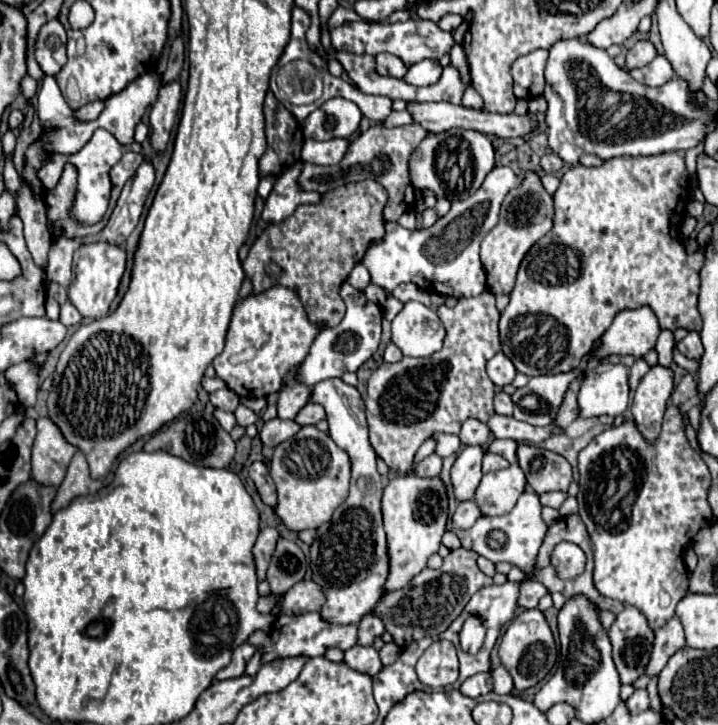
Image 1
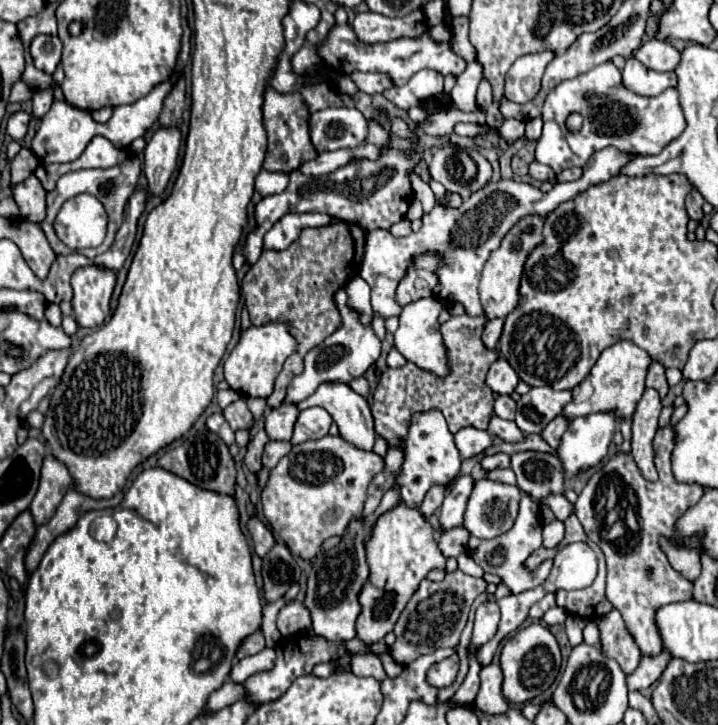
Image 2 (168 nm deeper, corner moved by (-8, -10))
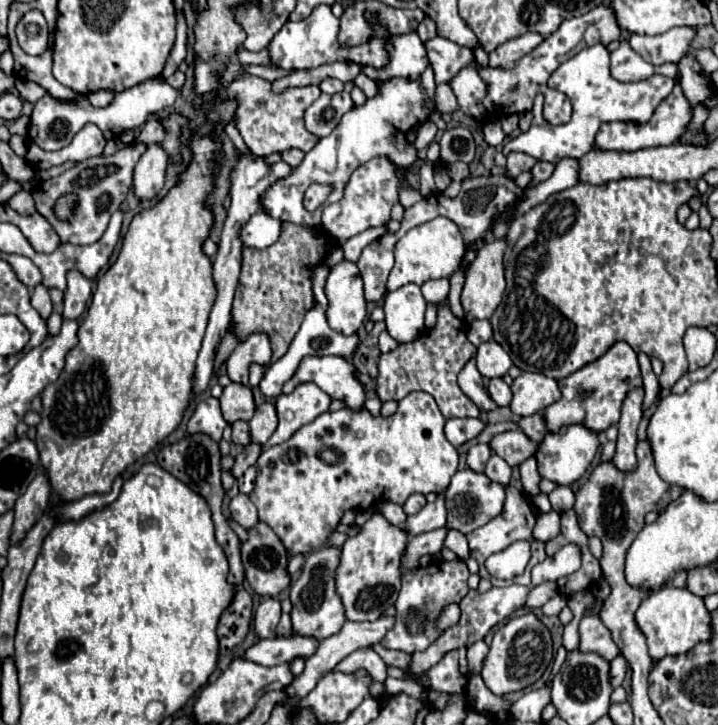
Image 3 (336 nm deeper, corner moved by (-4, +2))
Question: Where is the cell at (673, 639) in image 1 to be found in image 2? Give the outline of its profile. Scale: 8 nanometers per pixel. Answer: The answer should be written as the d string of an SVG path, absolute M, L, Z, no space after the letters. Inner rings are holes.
M665 650L661 652L661 656L655 656L655 658L643 656L639 666L635 668L635 672L631 672L627 676L627 688L629 690L649 688L653 682L659 680L659 676L661 676L661 672L665 670L667 664L669 664L669 656L665 656Z

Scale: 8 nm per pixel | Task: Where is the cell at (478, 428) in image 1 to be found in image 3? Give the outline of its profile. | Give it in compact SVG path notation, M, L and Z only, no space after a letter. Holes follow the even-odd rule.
M449 418L445 426L445 436L447 440L459 448L461 444L477 438L485 424L479 418Z

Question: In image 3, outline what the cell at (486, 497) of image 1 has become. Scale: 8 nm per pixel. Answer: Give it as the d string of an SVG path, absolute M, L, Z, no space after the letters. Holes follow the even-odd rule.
M465 468L451 478L449 488L445 490L445 500L447 500L447 512L449 512L447 528L467 534L479 526L485 526L489 520L501 514L501 508L505 504L505 486L489 480L481 472L473 472L471 468Z

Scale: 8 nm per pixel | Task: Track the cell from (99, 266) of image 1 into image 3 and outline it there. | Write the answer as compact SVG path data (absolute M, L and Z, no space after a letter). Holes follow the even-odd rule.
M77 270L67 272L67 290L65 290L65 306L63 306L63 318L65 320L77 320L87 308L87 300L91 298L93 282Z

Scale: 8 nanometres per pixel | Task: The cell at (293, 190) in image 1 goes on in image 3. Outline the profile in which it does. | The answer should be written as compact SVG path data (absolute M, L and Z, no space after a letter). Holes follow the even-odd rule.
M257 212L241 230L241 240L251 248L267 248L281 236L283 222L269 216L267 212Z

